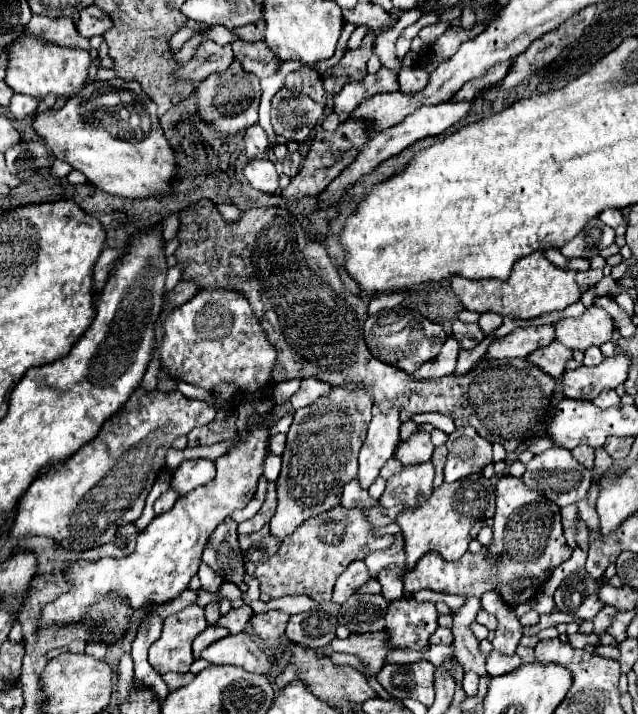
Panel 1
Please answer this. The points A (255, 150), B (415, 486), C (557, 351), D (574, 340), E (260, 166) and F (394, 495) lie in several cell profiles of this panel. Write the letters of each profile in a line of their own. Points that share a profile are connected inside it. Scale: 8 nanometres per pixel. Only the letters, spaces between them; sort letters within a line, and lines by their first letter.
A
B F
C
D
E

